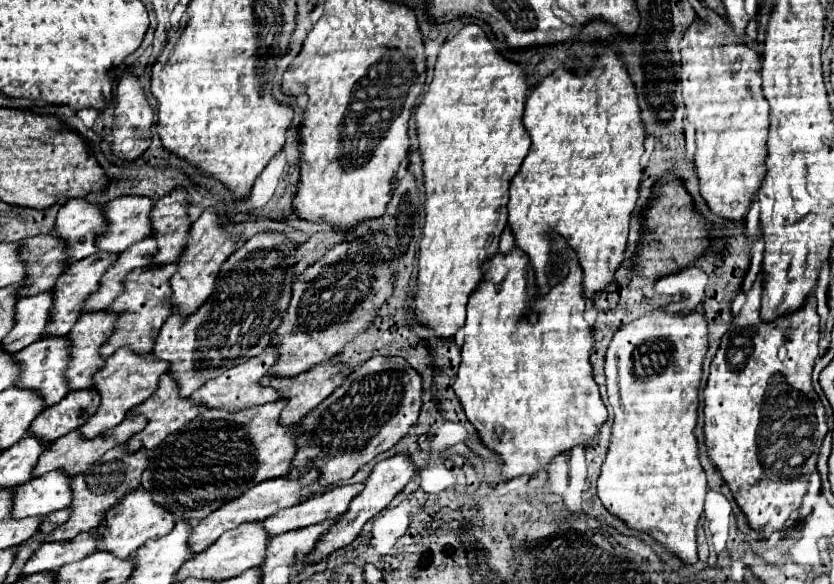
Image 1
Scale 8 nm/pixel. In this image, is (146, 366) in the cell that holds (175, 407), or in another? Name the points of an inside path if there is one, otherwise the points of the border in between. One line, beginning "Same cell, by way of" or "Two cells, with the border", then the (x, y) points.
Two cells, with the border (130, 414), (136, 406), (143, 404), (154, 394), (158, 389), (162, 374), (169, 371)

